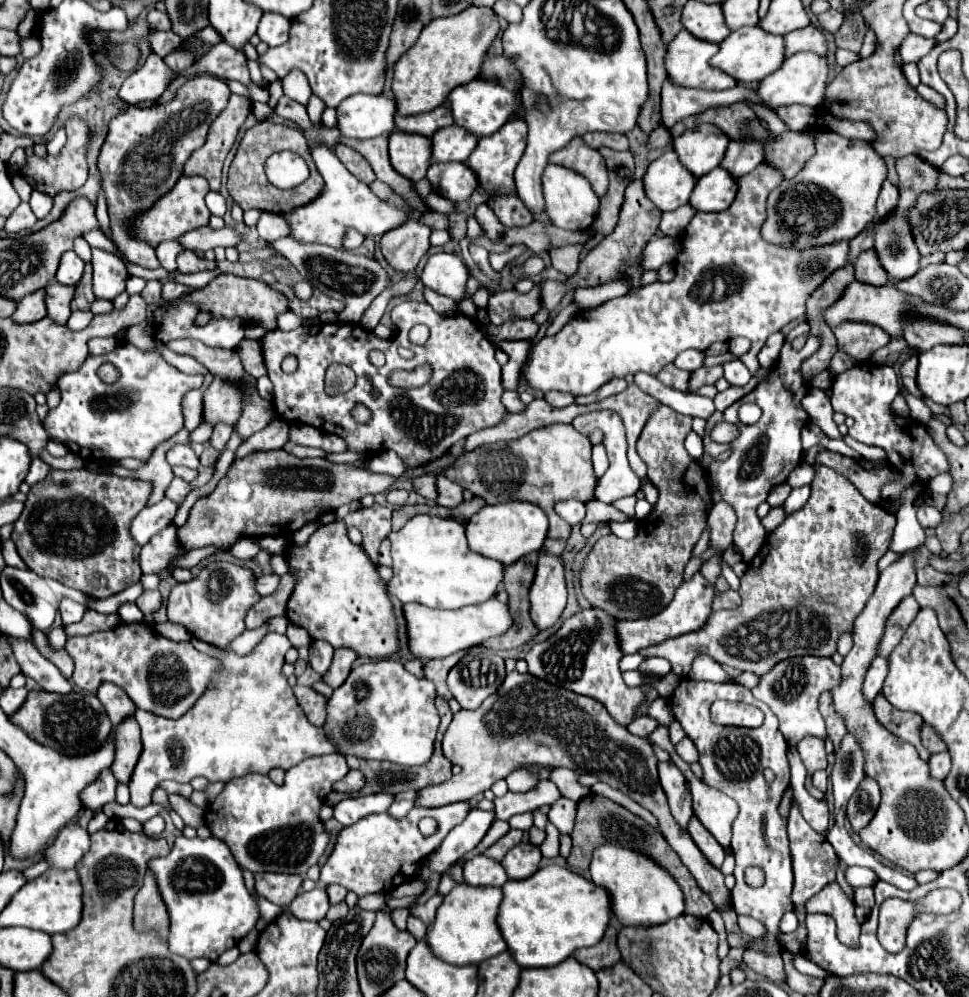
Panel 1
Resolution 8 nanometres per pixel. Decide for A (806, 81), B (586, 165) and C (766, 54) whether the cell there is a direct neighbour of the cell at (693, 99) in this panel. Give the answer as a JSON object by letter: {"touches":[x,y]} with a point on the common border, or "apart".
{"A":{"touches":[757,95]},"B":"apart","C":{"touches":[744,84]}}

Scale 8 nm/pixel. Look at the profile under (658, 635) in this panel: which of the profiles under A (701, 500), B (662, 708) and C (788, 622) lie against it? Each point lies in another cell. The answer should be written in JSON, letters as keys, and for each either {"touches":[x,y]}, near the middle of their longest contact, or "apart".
{"A":{"touches":[655,613]},"B":"apart","C":{"touches":[676,636]}}

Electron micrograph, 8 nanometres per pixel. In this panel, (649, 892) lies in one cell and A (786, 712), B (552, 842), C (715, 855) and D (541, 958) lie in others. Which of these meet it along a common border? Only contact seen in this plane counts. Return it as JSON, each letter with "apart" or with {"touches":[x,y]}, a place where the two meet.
{"A":"apart","B":"apart","C":"apart","D":{"touches":[607,894]}}

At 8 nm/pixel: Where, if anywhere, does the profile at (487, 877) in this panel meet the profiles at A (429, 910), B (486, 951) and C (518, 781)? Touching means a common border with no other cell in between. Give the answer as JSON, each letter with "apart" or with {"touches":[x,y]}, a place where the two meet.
{"A":"apart","B":{"touches":[481,886]},"C":"apart"}

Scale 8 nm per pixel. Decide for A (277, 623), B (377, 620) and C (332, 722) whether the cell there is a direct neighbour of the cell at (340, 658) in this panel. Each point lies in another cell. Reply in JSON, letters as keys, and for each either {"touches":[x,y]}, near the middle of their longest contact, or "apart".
{"A":"apart","B":{"touches":[348,648]},"C":{"touches":[344,680]}}

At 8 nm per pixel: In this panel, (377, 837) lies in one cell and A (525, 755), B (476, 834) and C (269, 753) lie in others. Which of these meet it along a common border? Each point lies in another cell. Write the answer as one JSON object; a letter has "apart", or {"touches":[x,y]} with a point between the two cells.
{"A":{"touches":[440,806]},"B":{"touches":[450,830]},"C":"apart"}

